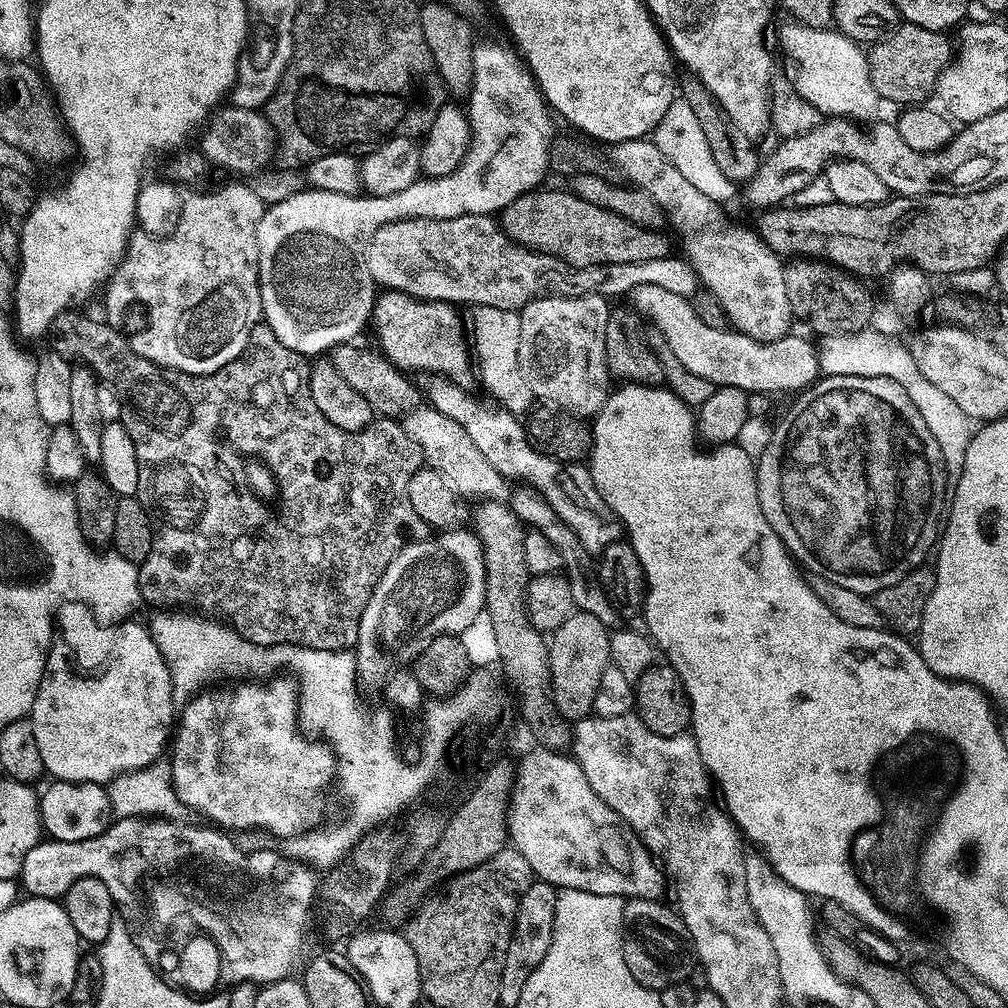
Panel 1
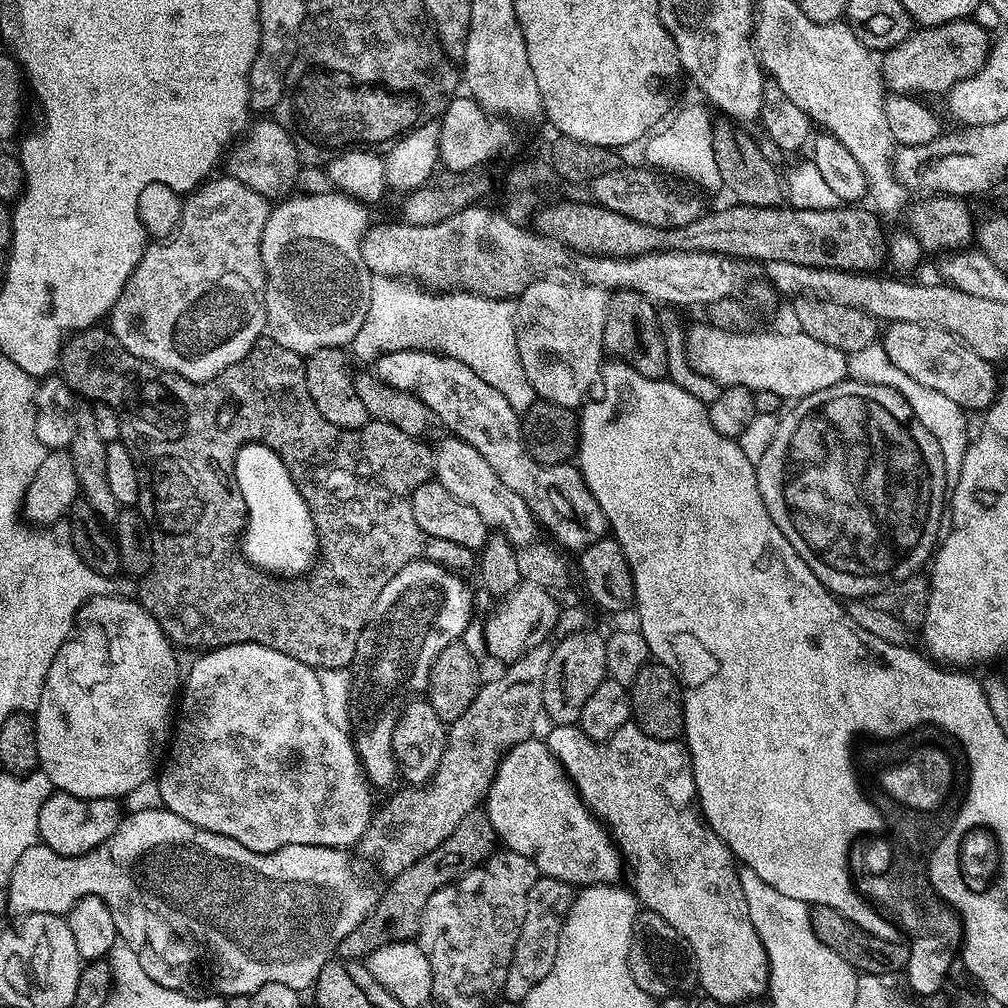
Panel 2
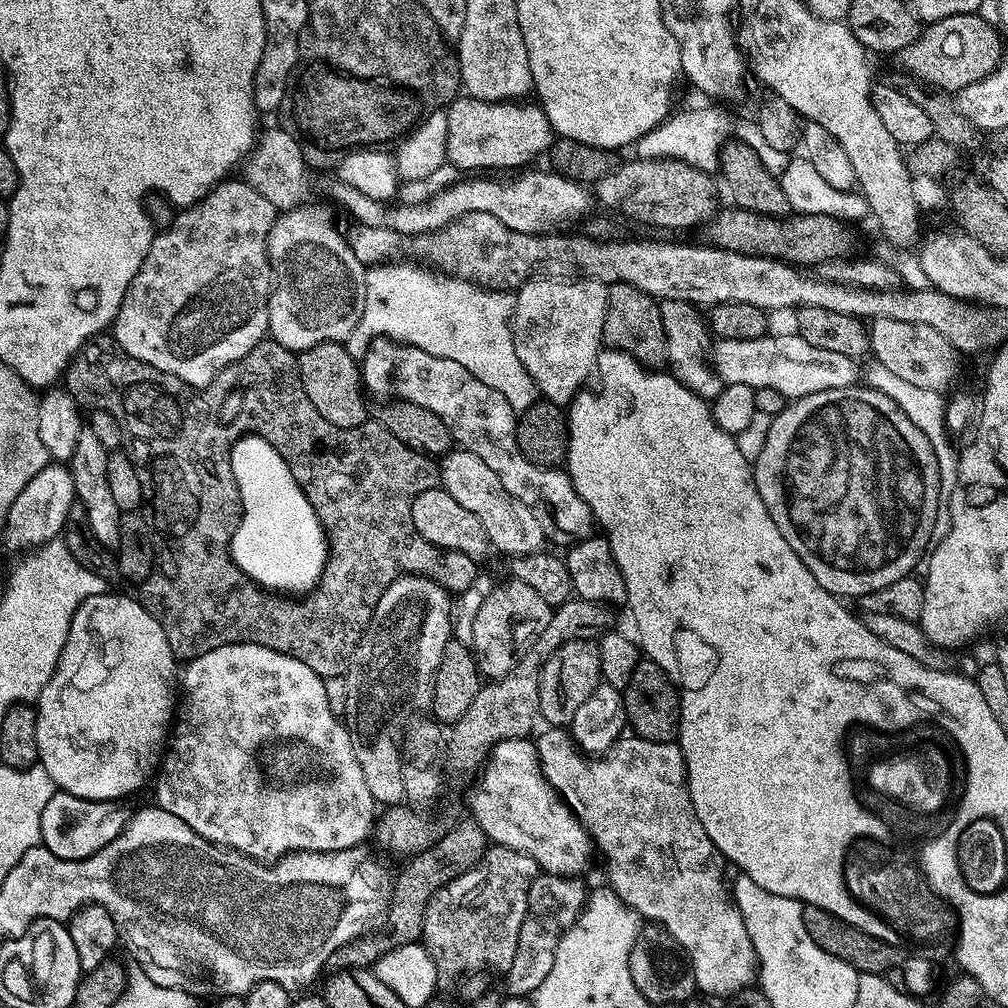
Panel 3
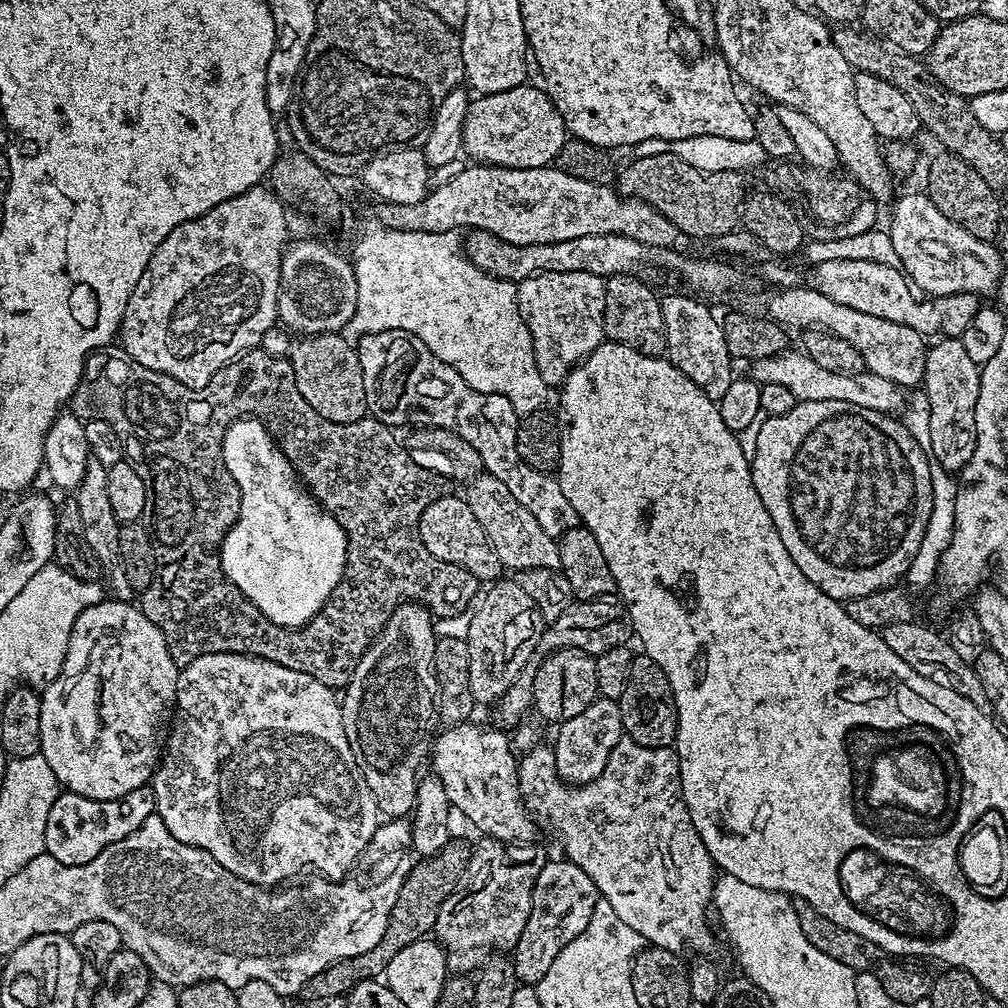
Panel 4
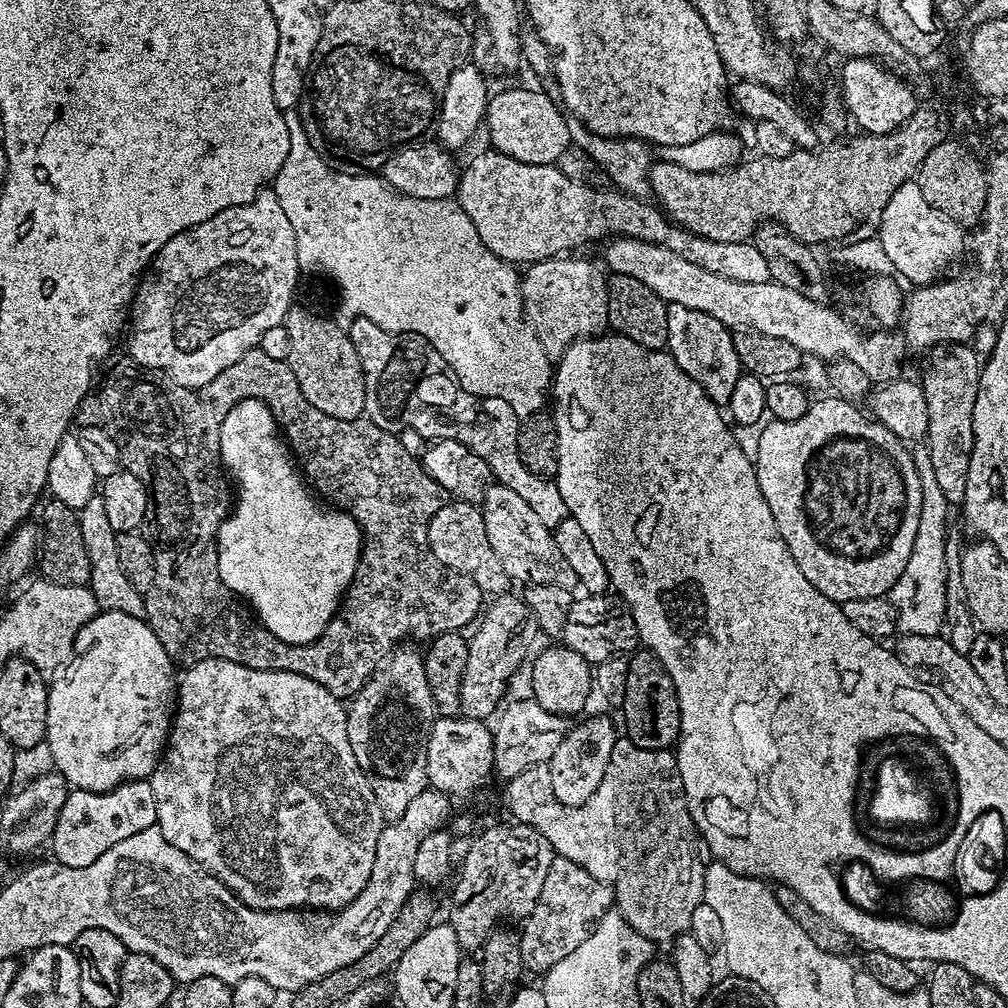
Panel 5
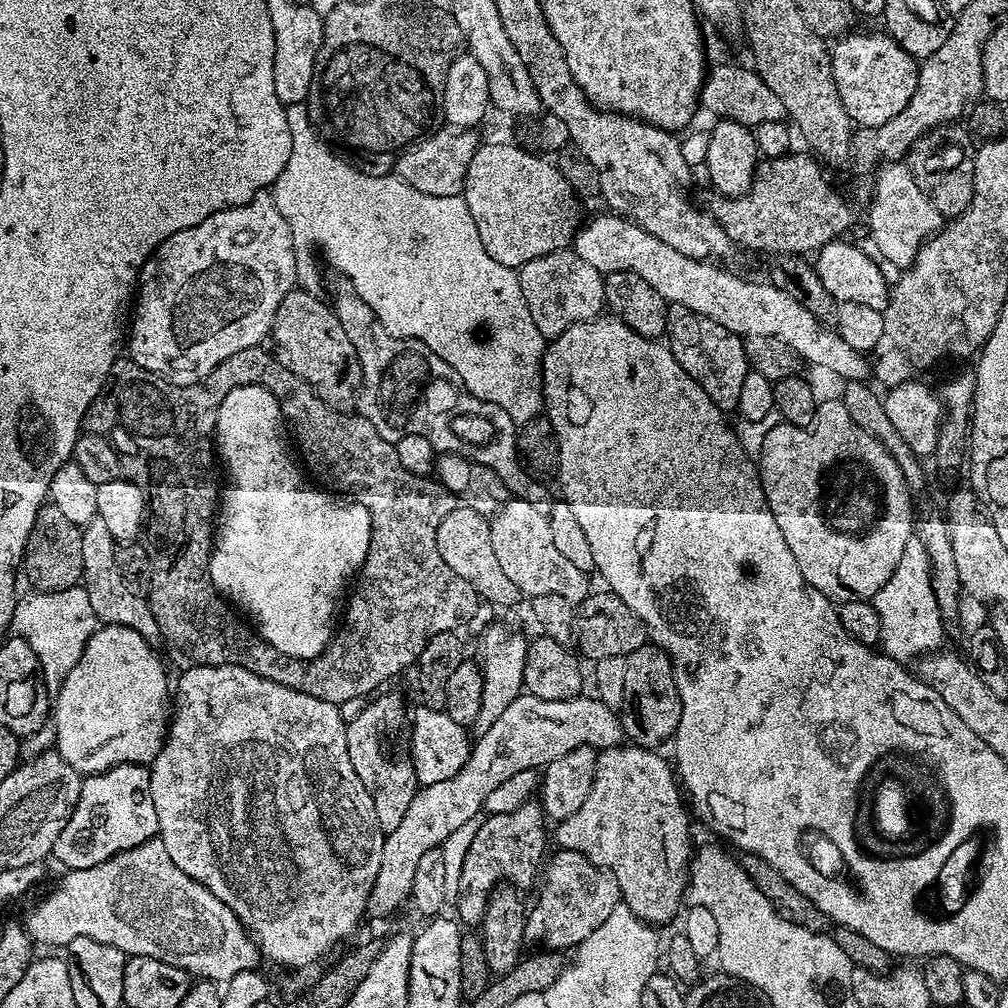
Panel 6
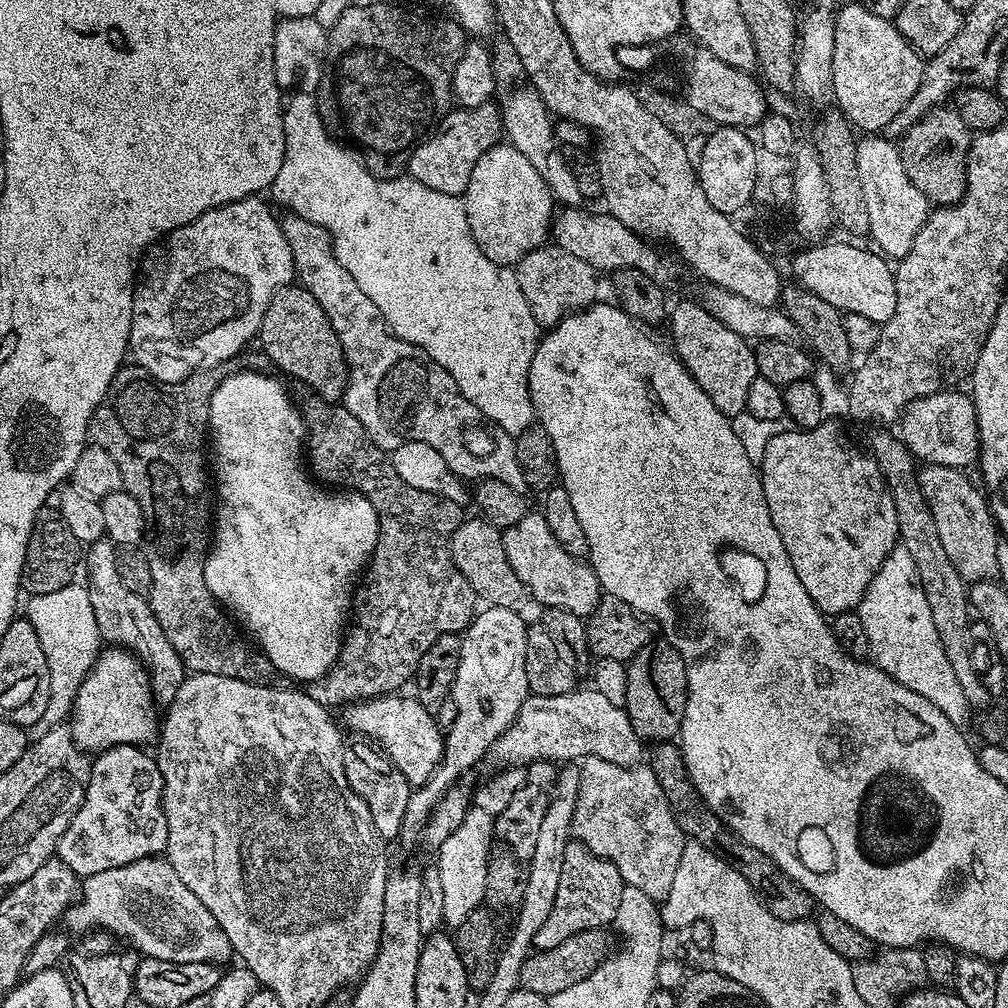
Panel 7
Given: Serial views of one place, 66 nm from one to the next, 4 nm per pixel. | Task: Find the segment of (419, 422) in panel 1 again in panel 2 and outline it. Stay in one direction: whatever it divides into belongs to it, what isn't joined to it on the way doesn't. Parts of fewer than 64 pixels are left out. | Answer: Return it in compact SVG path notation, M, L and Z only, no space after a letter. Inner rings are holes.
M447 439L434 448L434 476L438 483L446 486L446 490L450 490L458 502L466 502L466 506L478 510L478 514L482 514L482 522L486 522L489 529L495 530L517 549L533 543L537 539L538 521L526 502L518 498L518 494L514 494L514 490L510 490L510 486L506 486L506 482L502 482L494 470L490 470L490 462L486 462L486 458L482 458L474 446L464 440Z

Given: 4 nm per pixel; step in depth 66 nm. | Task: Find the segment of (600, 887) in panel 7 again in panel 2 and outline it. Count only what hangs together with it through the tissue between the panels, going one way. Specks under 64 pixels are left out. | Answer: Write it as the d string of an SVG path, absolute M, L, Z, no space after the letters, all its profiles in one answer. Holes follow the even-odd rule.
M537 875L534 886L526 894L526 914L518 930L518 942L514 946L514 954L510 958L510 970L506 970L506 982L502 993L503 999L524 1001L550 974L550 966L554 966L554 958L558 954L560 931L564 925L564 917L572 907L574 899L573 885L562 882L558 878Z

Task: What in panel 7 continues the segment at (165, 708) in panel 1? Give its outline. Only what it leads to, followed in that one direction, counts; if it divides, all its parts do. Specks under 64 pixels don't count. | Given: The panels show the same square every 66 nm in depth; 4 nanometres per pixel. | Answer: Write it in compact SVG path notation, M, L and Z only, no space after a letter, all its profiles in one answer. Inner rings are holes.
M108 646L97 656L94 666L86 674L76 697L73 698L70 711L70 731L72 739L81 751L94 754L113 748L114 745L147 745L146 742L157 737L162 723L161 717L156 717L158 701L152 695L152 679L144 668L144 664L134 653L119 646Z

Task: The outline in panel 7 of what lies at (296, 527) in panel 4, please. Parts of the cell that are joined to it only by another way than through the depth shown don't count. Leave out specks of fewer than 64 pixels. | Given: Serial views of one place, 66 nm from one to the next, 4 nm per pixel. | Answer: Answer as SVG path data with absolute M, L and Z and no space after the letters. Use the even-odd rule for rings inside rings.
M241 370L225 375L218 390L214 390L212 395L208 423L210 425L210 444L211 447L212 444L216 447L216 476L214 472L214 535L210 540L208 561L204 564L206 586L213 598L219 600L225 609L233 608L240 615L239 623L241 625L244 623L256 635L255 643L268 657L268 661L275 666L281 677L289 676L290 679L301 680L301 682L323 680L340 657L342 629L349 619L350 609L354 604L354 585L361 573L365 571L368 561L372 558L372 552L376 549L380 520L376 517L374 506L365 496L359 494L343 496L342 493L336 492L340 490L329 490L309 475L305 461L302 459L302 453L306 448L306 429L301 409L297 401L295 404L288 397L287 390L272 377L272 374Z

